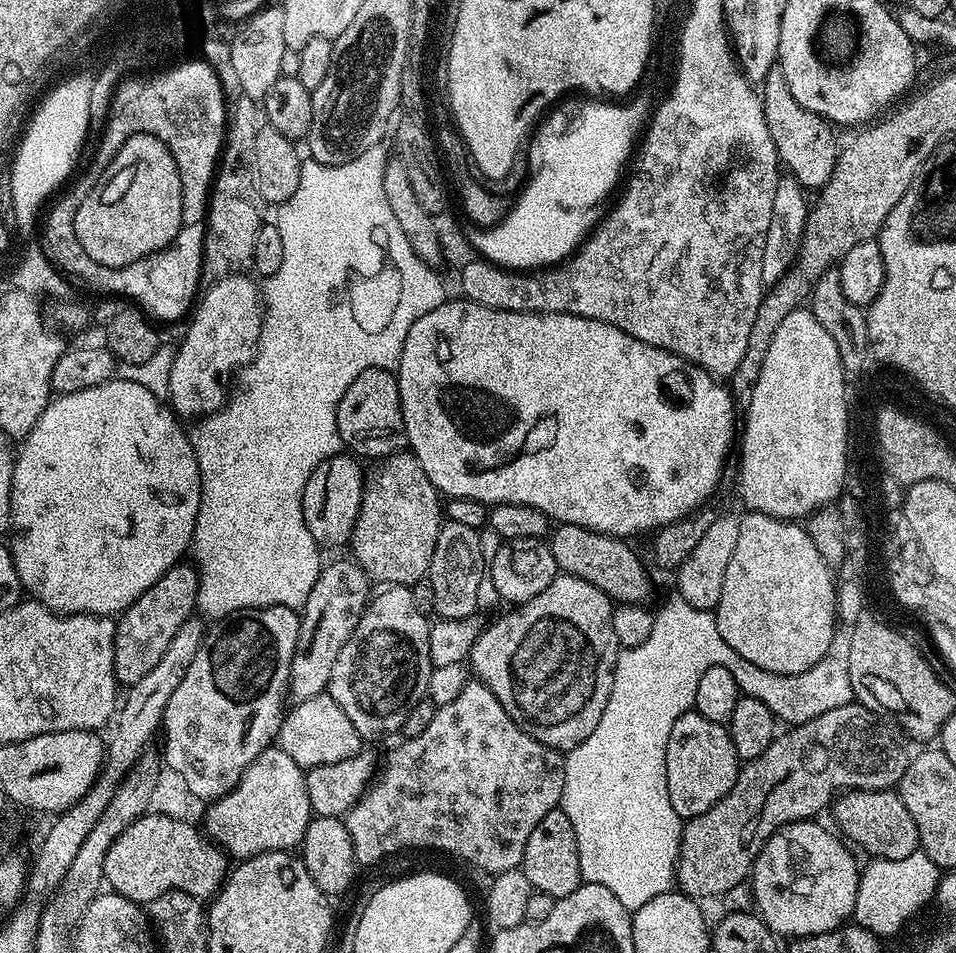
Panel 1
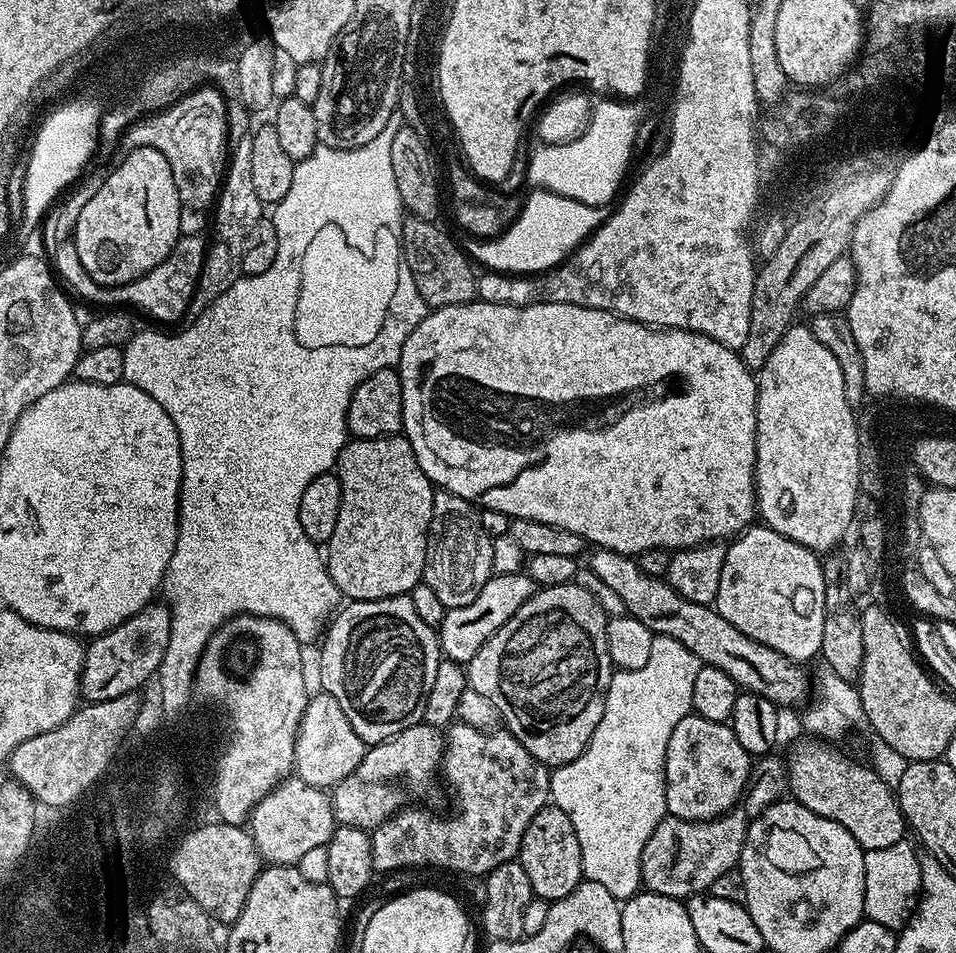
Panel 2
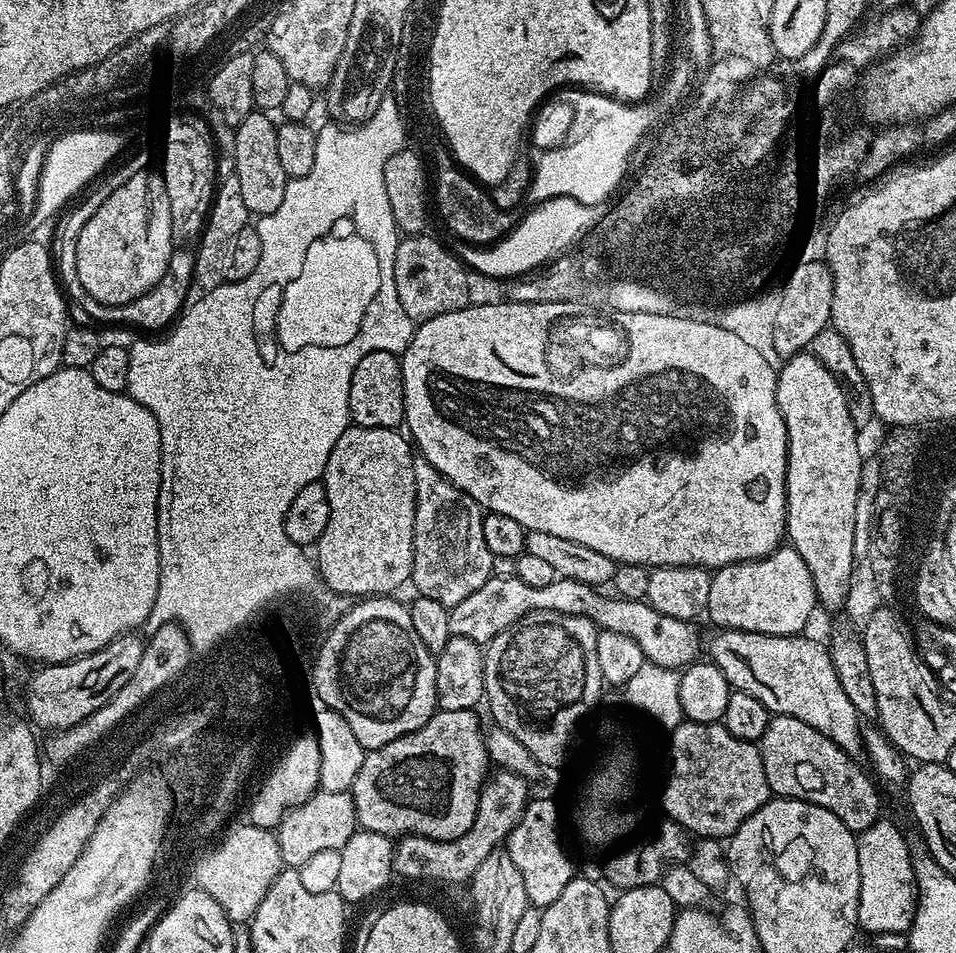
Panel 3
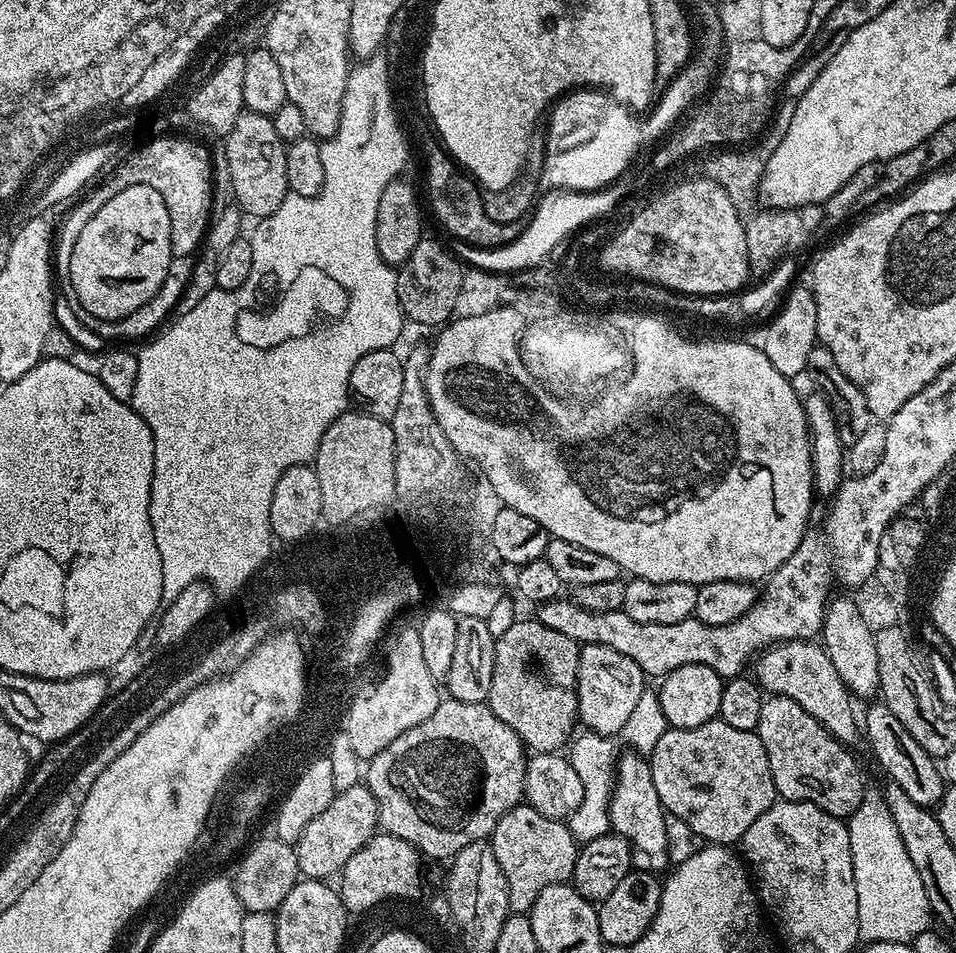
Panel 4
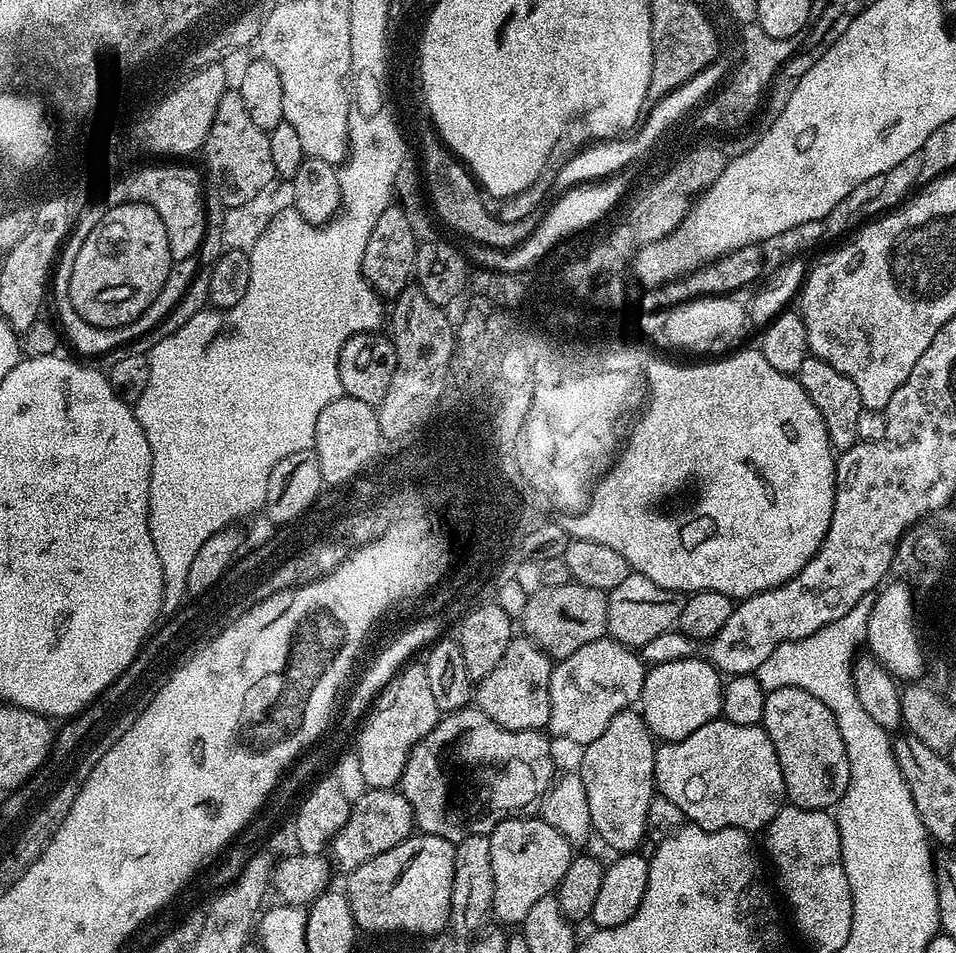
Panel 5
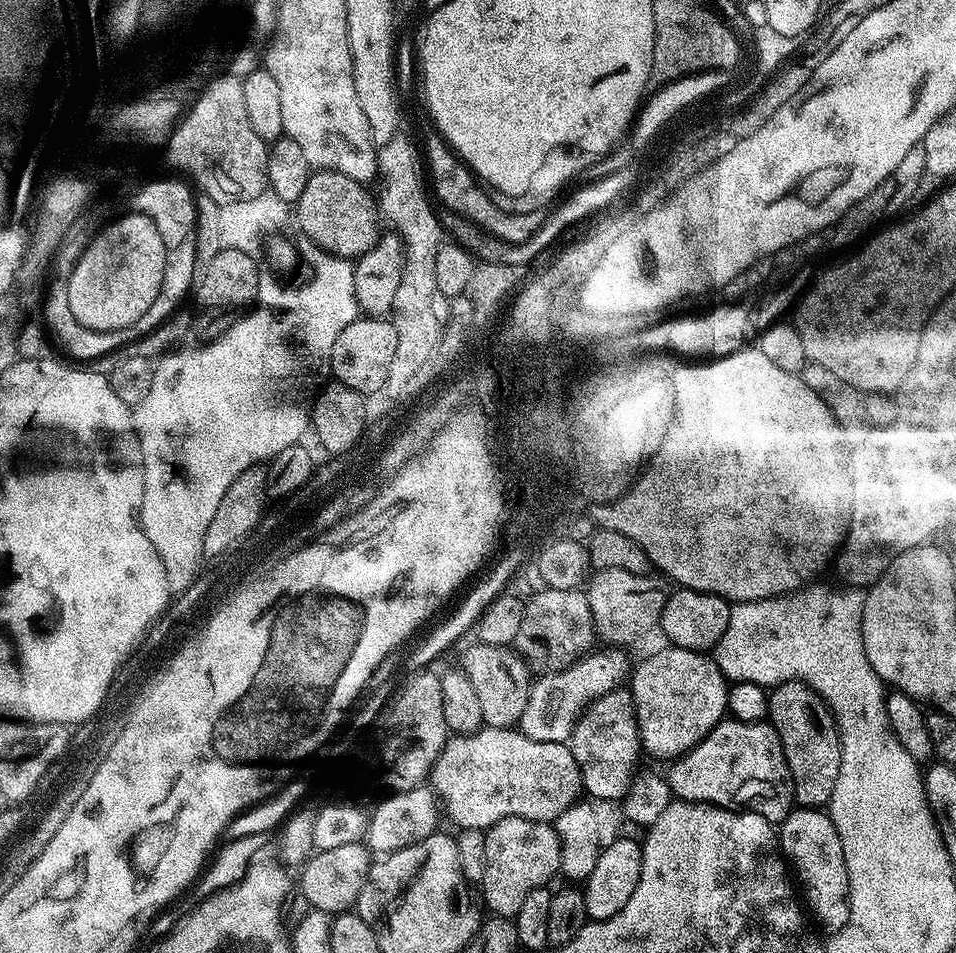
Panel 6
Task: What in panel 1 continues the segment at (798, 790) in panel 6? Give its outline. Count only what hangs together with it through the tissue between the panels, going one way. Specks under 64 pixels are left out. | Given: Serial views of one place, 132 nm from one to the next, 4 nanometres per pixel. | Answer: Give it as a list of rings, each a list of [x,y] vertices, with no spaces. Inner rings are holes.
[[[848,790],[835,797],[830,808],[831,812],[836,819],[835,827],[842,833],[843,839],[851,842],[857,849],[860,847],[862,851],[869,852],[867,854],[869,857],[878,860],[897,860],[906,858],[906,854],[914,854],[919,849],[918,826],[914,826],[914,818],[910,818],[910,810],[906,810],[902,798],[895,791]]]

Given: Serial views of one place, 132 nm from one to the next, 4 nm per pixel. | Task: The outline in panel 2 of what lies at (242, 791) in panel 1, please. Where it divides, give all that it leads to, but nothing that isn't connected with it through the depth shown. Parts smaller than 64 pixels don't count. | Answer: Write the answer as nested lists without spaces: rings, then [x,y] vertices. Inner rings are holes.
[[[285,778],[277,784],[250,817],[250,831],[260,857],[269,865],[299,865],[311,852],[319,853],[325,847],[338,825],[332,809],[331,795],[323,788],[315,788],[299,778]]]

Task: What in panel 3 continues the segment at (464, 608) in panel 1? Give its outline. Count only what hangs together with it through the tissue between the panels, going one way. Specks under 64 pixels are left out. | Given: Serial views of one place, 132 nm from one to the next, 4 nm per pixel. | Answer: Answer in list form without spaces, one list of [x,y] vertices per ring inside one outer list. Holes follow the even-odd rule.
[[[423,458],[416,460],[416,513],[414,514],[414,540],[413,540],[413,570],[410,579],[411,587],[416,588],[416,592],[426,598],[434,598],[434,602],[442,602],[446,607],[452,609],[458,602],[462,602],[462,598],[470,598],[470,594],[474,594],[474,590],[478,590],[478,586],[482,586],[494,574],[494,557],[490,554],[490,550],[486,546],[486,538],[482,536],[482,522],[485,513],[482,511],[480,504],[474,498],[470,498],[470,494],[466,494],[461,488],[456,486],[454,482],[450,482],[446,477],[438,471],[434,466],[430,466],[430,462]]]

